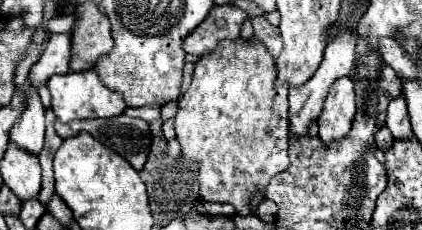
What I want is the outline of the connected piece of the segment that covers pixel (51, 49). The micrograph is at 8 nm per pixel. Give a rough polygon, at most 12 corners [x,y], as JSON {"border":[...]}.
{"border":[[52,34],[30,70],[32,86],[66,74],[70,34]]}

